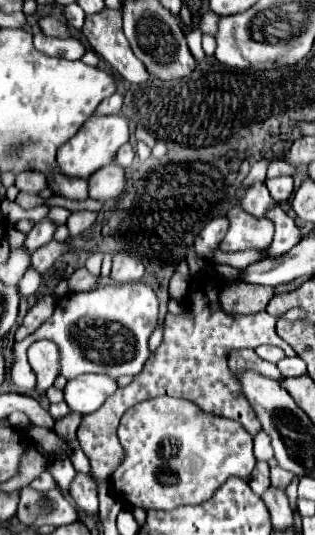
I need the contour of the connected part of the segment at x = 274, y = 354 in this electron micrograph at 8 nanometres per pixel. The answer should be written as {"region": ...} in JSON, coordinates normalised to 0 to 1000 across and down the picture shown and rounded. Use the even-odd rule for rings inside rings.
{"region":[[[822,647],[822,650],[810,650],[810,658],[816,658],[822,669],[835,669],[848,677],[867,677],[867,680],[879,680],[886,673],[905,669],[898,654],[879,650],[879,647]]]}

